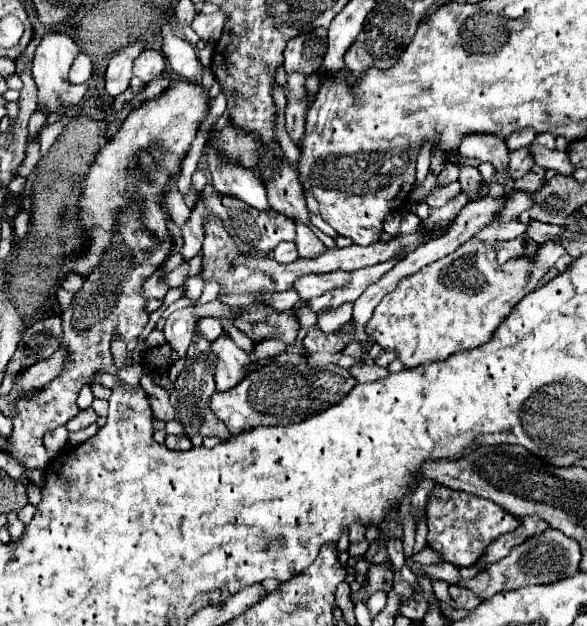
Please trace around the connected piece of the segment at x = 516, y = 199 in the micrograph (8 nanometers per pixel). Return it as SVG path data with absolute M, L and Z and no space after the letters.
M515 191L511 197L505 197L505 205L499 213L513 213L517 217L523 211L529 211L533 207L533 193L525 191Z

